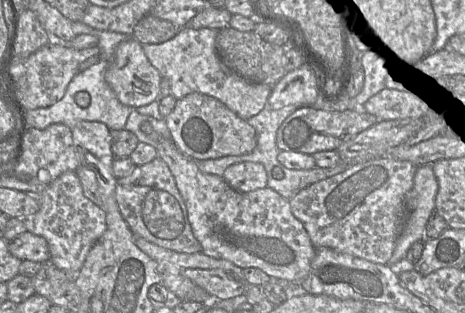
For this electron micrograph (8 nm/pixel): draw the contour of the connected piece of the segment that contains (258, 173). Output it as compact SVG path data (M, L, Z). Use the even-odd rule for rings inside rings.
M241 162L228 166L221 176L235 191L251 192L267 187L264 166L256 162Z

